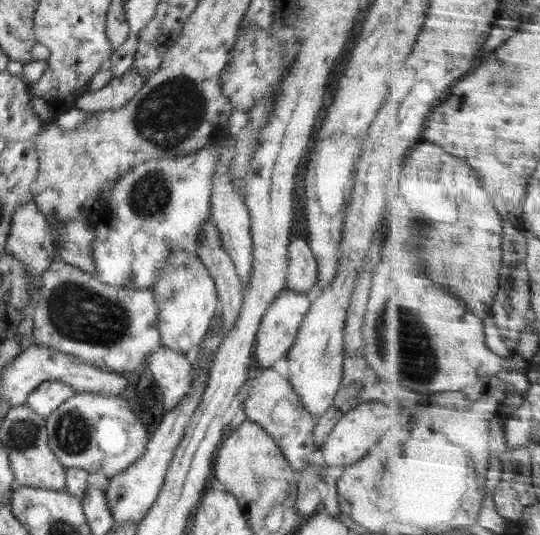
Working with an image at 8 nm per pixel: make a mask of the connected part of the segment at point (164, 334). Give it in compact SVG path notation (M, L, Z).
M172 253L162 267L162 276L152 287L158 300L158 331L161 342L170 349L191 356L209 333L215 315L220 310L216 287L203 263L190 253Z

